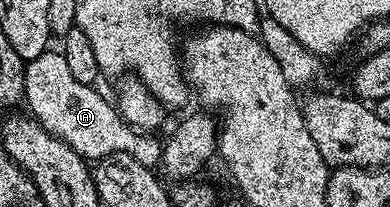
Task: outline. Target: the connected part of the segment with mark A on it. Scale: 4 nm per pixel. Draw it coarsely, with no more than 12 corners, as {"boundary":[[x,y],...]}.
{"boundary":[[62,51],[26,62],[23,101],[86,162],[155,167],[160,138],[69,72]]}

